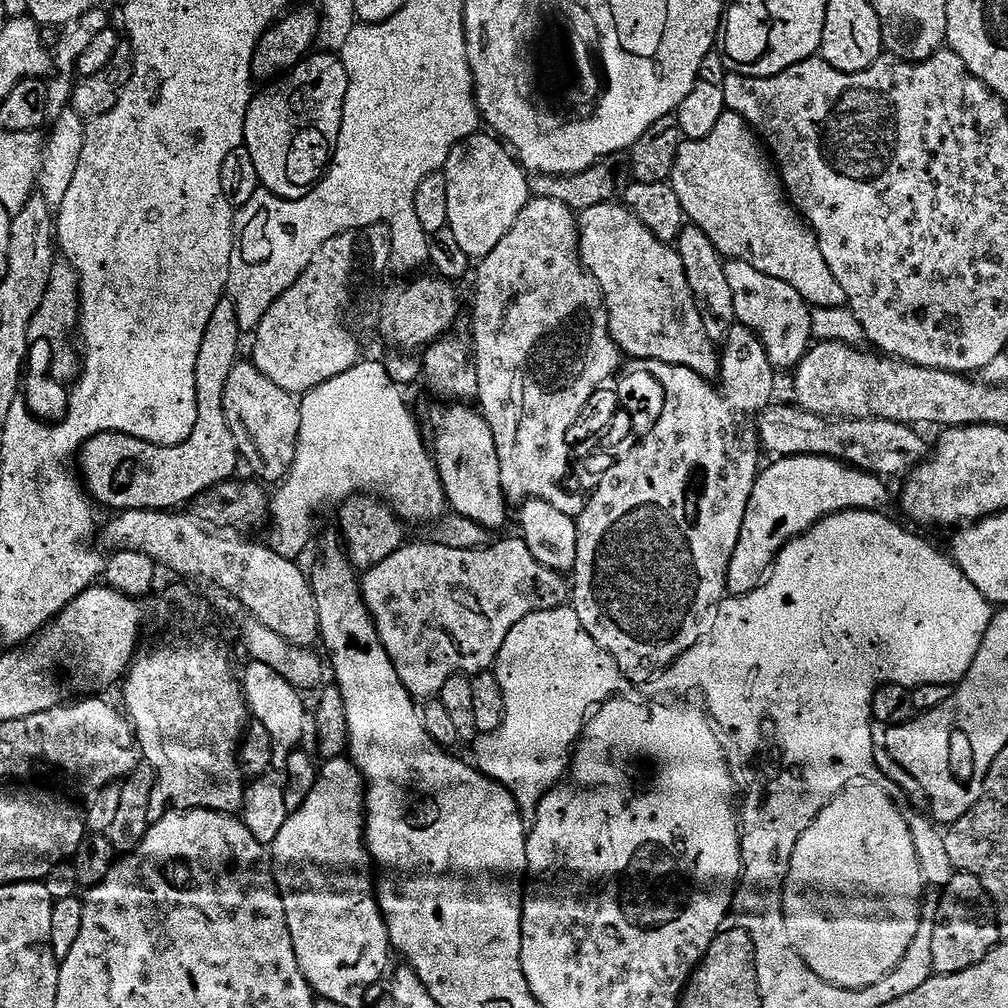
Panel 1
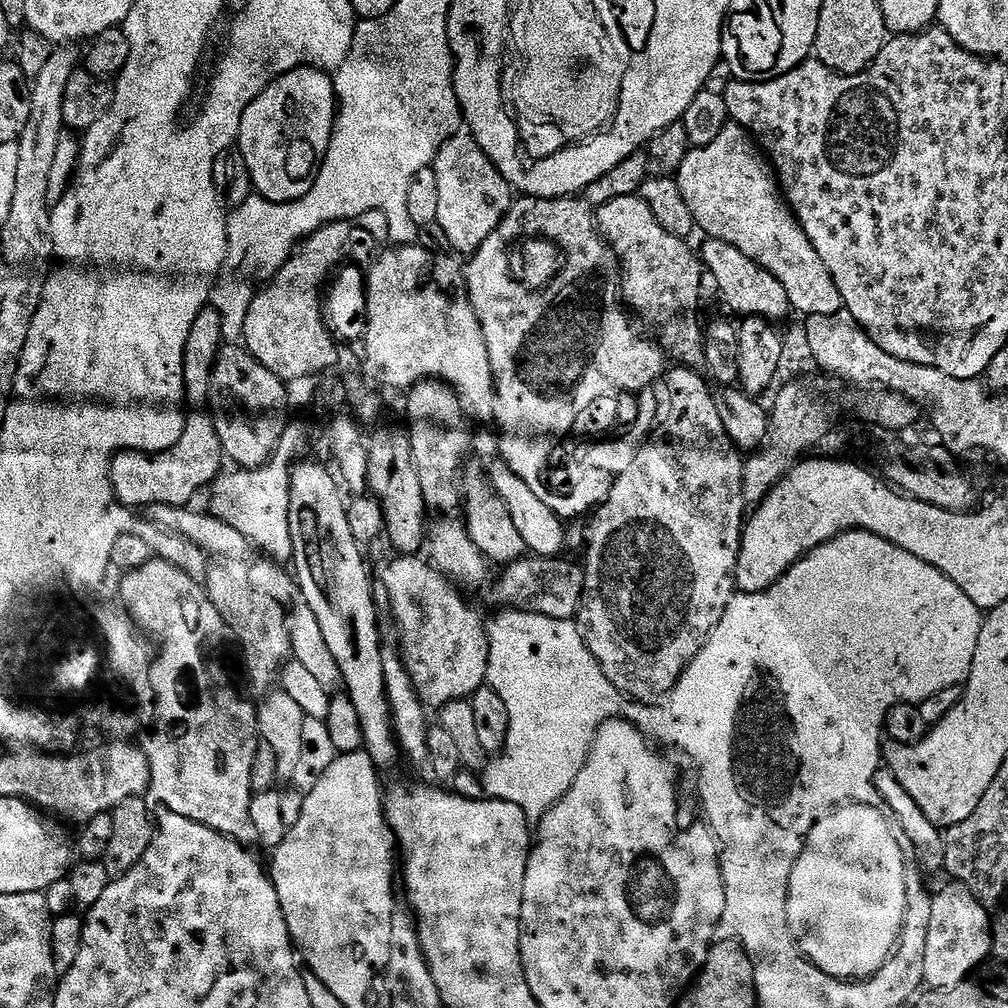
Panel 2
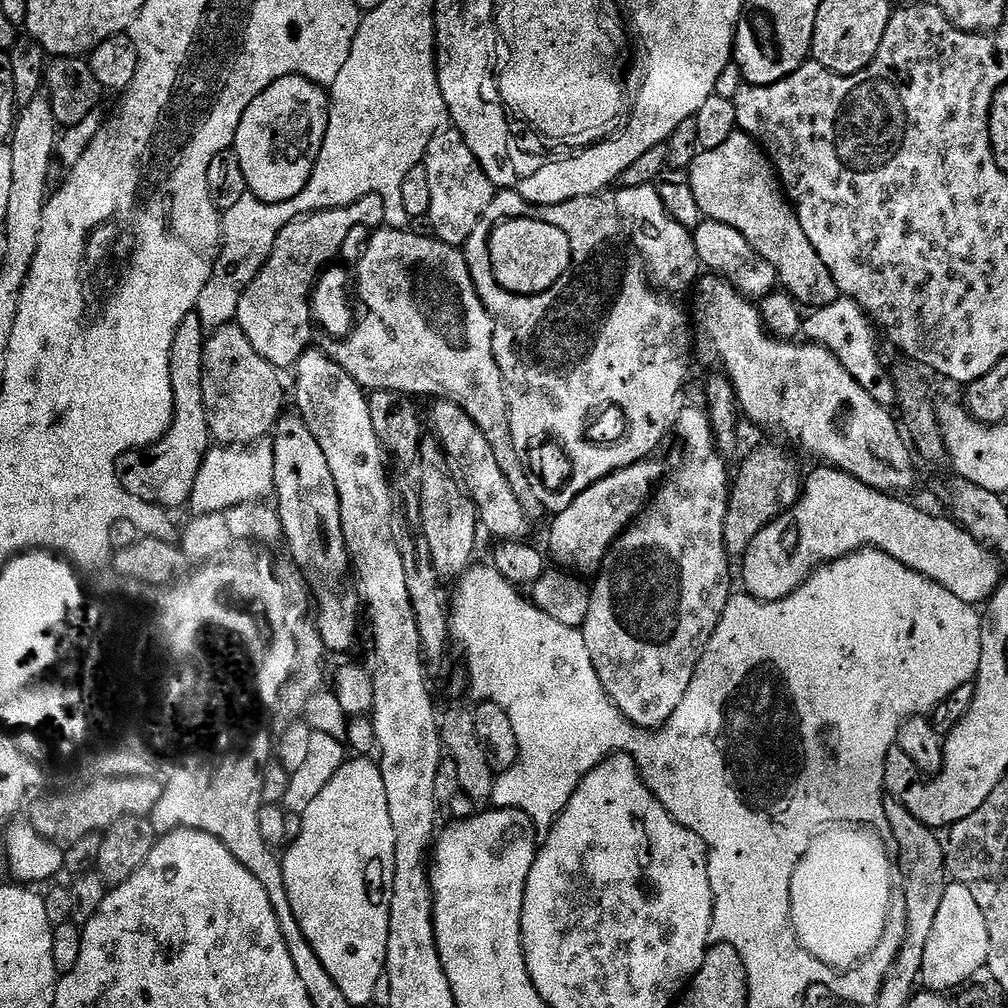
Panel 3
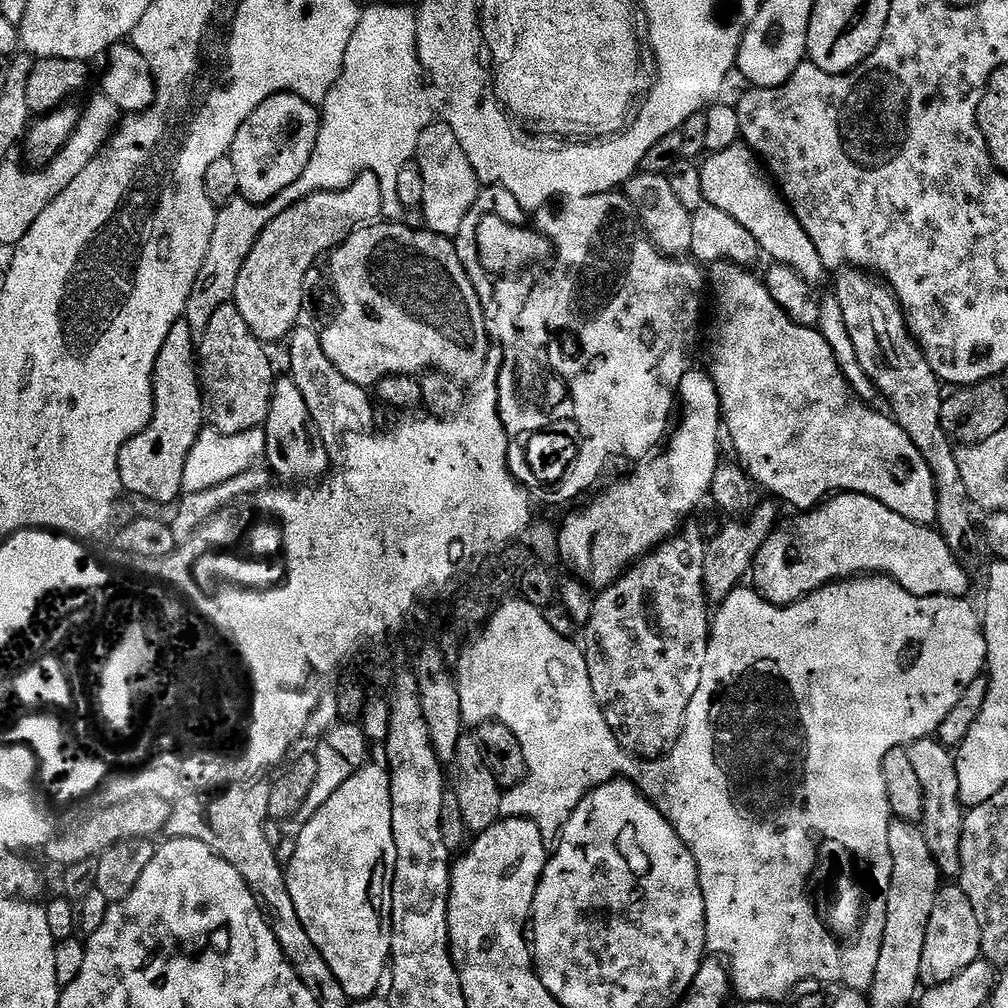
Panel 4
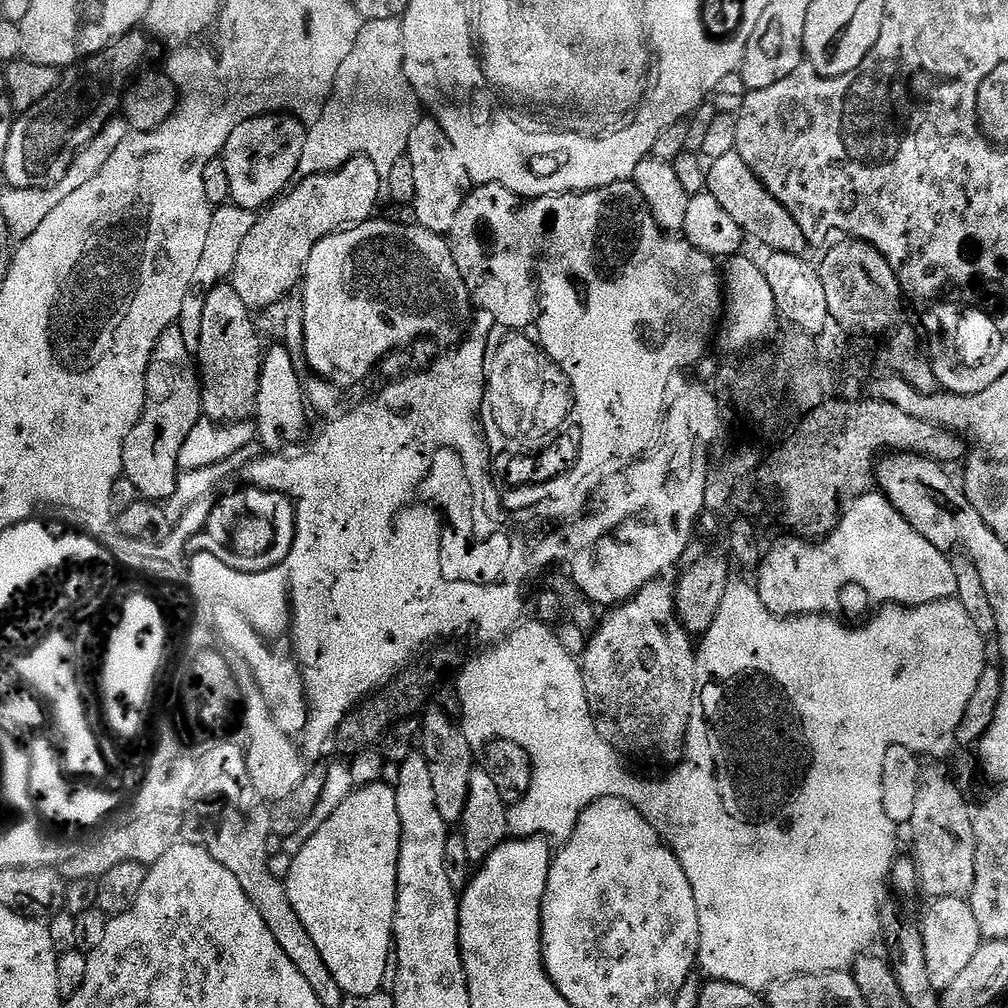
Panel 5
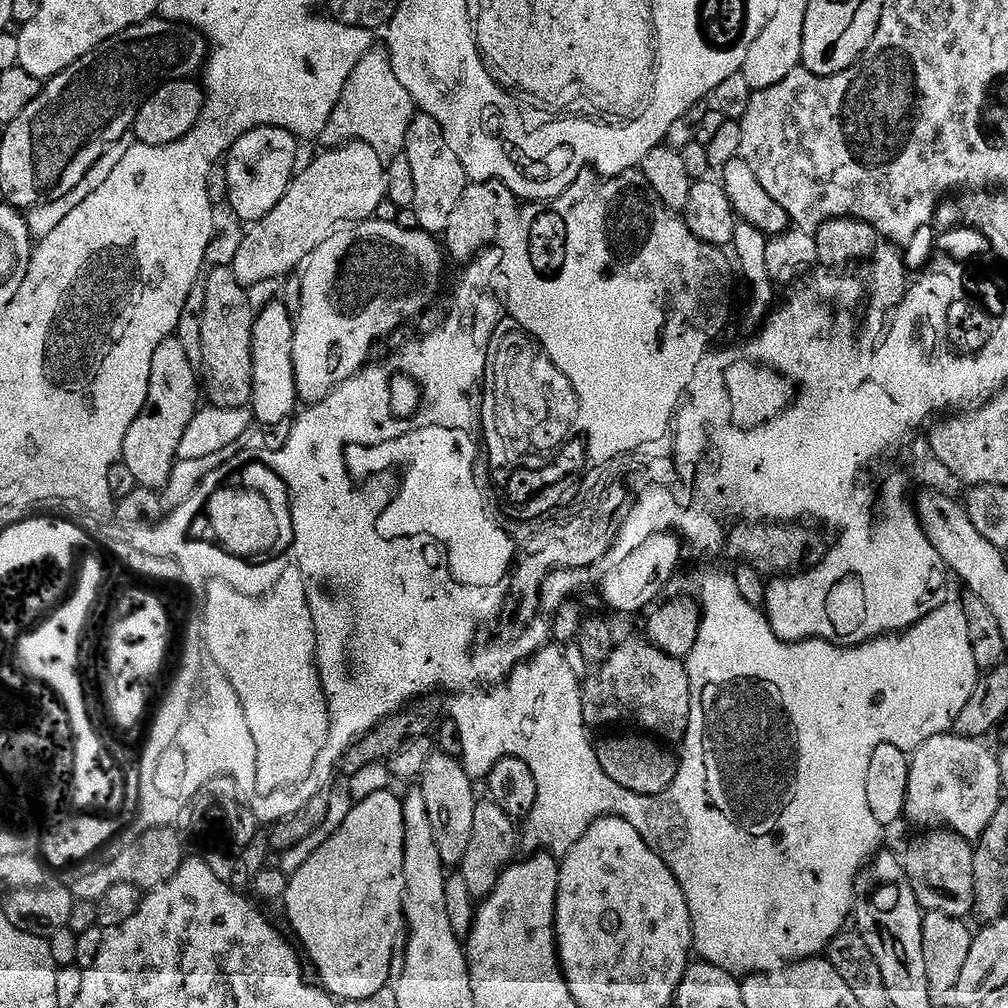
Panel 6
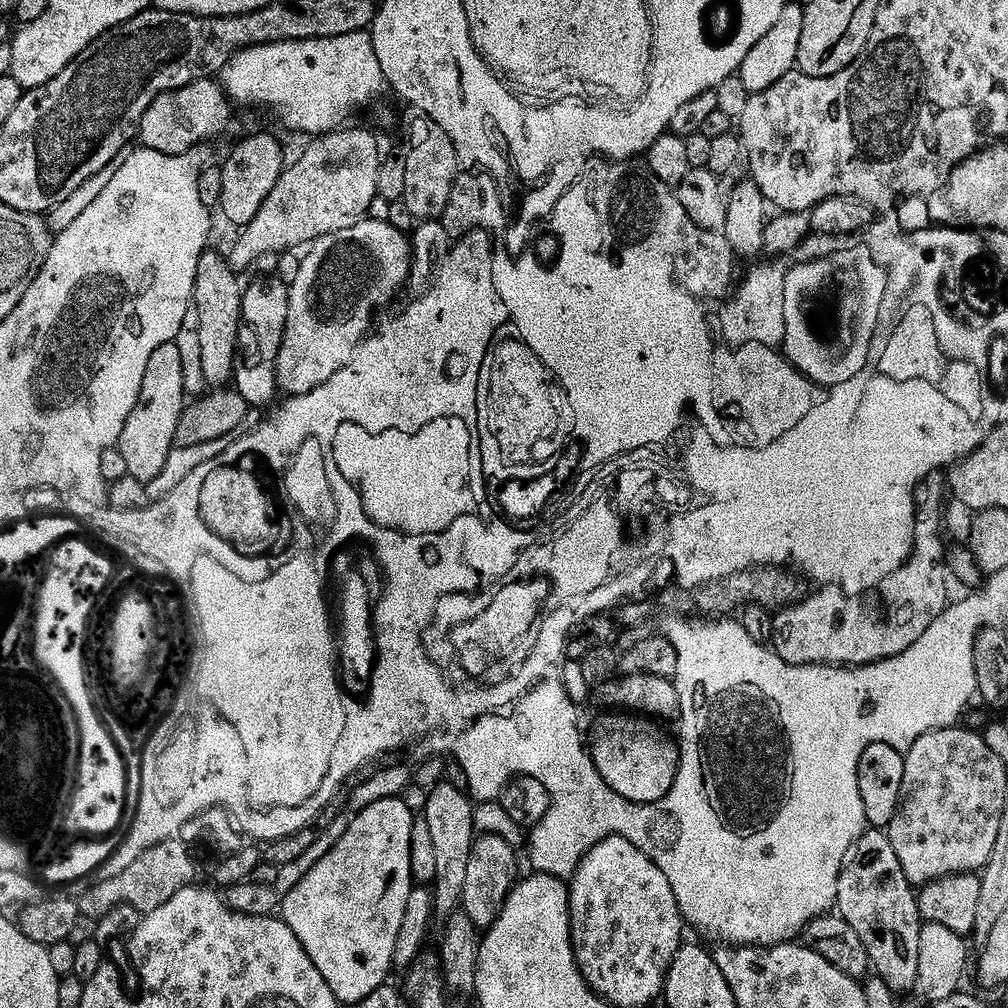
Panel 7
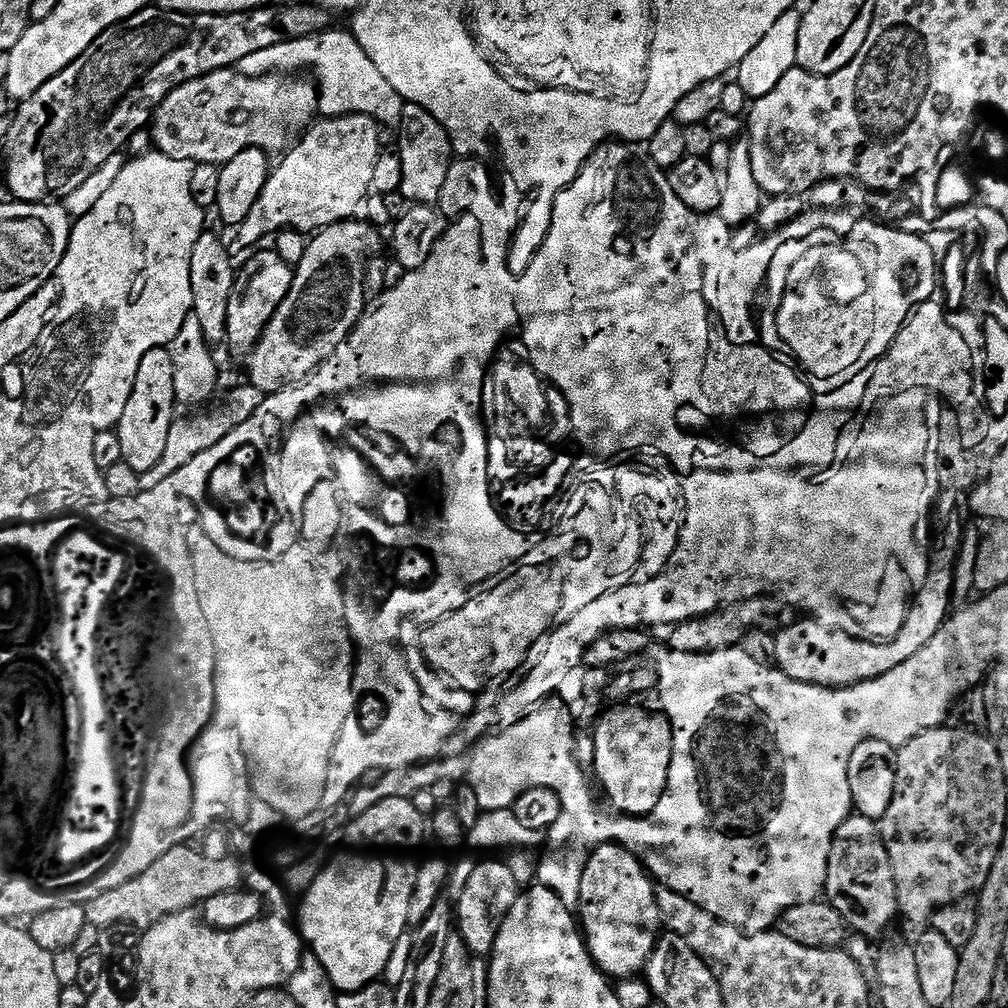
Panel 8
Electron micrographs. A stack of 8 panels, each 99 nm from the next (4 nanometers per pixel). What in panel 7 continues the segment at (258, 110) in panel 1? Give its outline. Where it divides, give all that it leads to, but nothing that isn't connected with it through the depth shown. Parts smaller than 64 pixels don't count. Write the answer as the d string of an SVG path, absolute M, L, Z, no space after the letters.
M260 132L257 136L248 136L228 156L228 161L223 161L222 167L222 198L219 211L224 211L224 216L232 224L237 224L237 229L244 229L254 218L258 218L258 210L266 198L270 198L270 190L278 186L278 178L284 173L286 159L284 148L272 136Z

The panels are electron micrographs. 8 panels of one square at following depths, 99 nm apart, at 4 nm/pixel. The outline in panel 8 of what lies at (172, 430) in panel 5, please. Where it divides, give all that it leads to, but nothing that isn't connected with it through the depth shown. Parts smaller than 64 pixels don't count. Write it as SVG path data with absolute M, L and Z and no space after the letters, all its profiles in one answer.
M167 347L152 348L146 358L138 366L138 378L134 378L134 390L130 394L130 402L126 402L126 410L122 410L120 423L114 431L122 442L122 461L130 466L130 470L144 473L153 470L154 466L162 459L166 449L166 438L172 429L172 421L177 419L178 405L174 394L174 362L170 362L170 354Z

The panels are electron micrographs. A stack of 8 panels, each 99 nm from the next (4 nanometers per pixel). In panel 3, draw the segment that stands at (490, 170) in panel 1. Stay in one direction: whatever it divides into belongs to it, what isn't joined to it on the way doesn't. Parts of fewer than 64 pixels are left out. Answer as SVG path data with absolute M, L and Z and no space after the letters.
M445 126L434 134L434 138L430 138L423 166L430 178L430 210L426 217L427 223L432 223L431 231L437 240L446 242L452 248L460 248L474 234L498 189L490 182L478 158L474 158L470 146L466 146L462 134L454 126Z

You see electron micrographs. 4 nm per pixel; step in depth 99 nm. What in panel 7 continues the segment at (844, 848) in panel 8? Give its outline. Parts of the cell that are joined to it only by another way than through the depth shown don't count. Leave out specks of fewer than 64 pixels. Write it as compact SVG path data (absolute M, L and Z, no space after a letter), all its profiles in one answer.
M865 830L856 839L845 859L844 868L840 871L836 908L839 916L850 922L858 938L862 938L862 946L866 946L866 954L875 975L881 976L894 993L911 993L918 982L918 938L922 927L920 902L917 889L906 878L902 862L898 862L898 854L894 854L894 846L890 846L887 831Z

